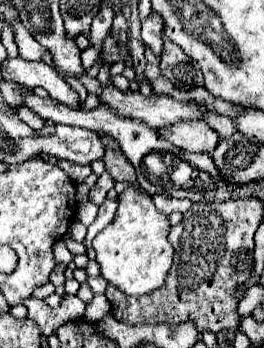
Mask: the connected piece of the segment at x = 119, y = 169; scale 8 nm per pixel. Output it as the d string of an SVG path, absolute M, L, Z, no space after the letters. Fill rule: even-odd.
M100 135L100 137L102 137L102 143L106 145L106 153L102 157L106 163L106 171L114 177L114 181L124 181L140 189L140 183L136 181L136 171L130 165L130 161L122 155L122 151L118 149L118 143L108 135Z

